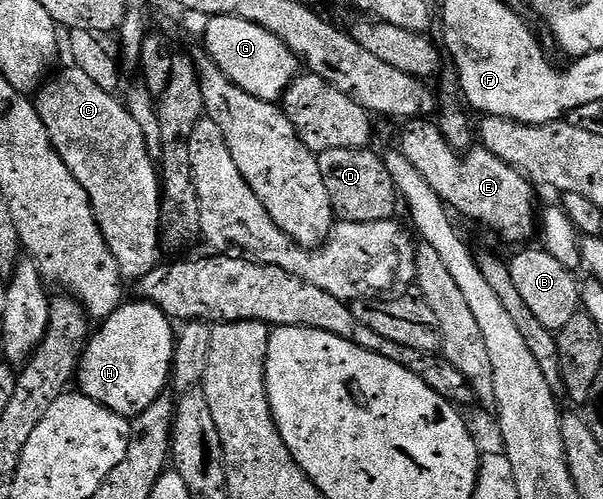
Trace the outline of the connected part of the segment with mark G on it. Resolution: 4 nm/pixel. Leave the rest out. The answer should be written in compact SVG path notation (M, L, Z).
M210 16L203 37L204 51L229 81L260 100L280 101L291 82L299 75L297 55L275 34L271 34L255 22L247 22L234 16Z

